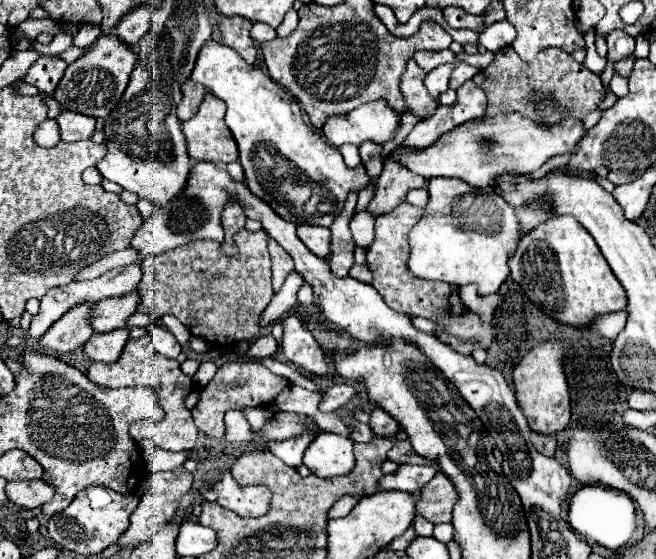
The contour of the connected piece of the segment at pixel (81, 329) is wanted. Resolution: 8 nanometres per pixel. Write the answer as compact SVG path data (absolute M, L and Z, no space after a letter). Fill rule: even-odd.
M77 304L71 312L65 312L41 338L41 346L47 352L67 354L77 346L83 346L91 332L91 308L95 304Z

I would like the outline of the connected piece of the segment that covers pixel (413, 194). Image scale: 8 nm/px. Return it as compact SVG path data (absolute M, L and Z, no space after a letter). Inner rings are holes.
M415 188L407 196L407 202L413 204L413 206L419 206L419 208L425 208L427 206L427 200L429 200L429 194L427 194L425 188Z

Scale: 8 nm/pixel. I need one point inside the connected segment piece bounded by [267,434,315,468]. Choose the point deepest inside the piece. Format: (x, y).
(291, 451)

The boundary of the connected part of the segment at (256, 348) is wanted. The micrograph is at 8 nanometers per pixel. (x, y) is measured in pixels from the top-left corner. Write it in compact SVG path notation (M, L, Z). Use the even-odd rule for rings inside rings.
M259 336L249 348L249 356L251 358L265 358L265 356L273 356L275 350L277 350L277 340Z

